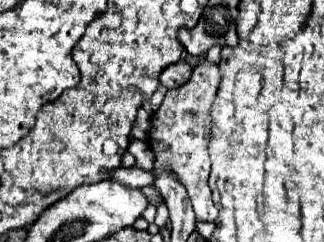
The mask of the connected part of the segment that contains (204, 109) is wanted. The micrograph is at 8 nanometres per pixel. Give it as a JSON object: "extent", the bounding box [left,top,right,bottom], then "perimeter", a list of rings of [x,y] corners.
{"extent":[149,59,221,221],"perimeter":[[[201,59],[193,67],[193,75],[177,89],[169,89],[161,107],[151,115],[149,143],[155,153],[155,171],[173,171],[181,185],[187,189],[197,221],[215,221],[217,207],[211,199],[209,179],[209,139],[211,139],[211,103],[221,85],[221,69],[209,59]]]}

